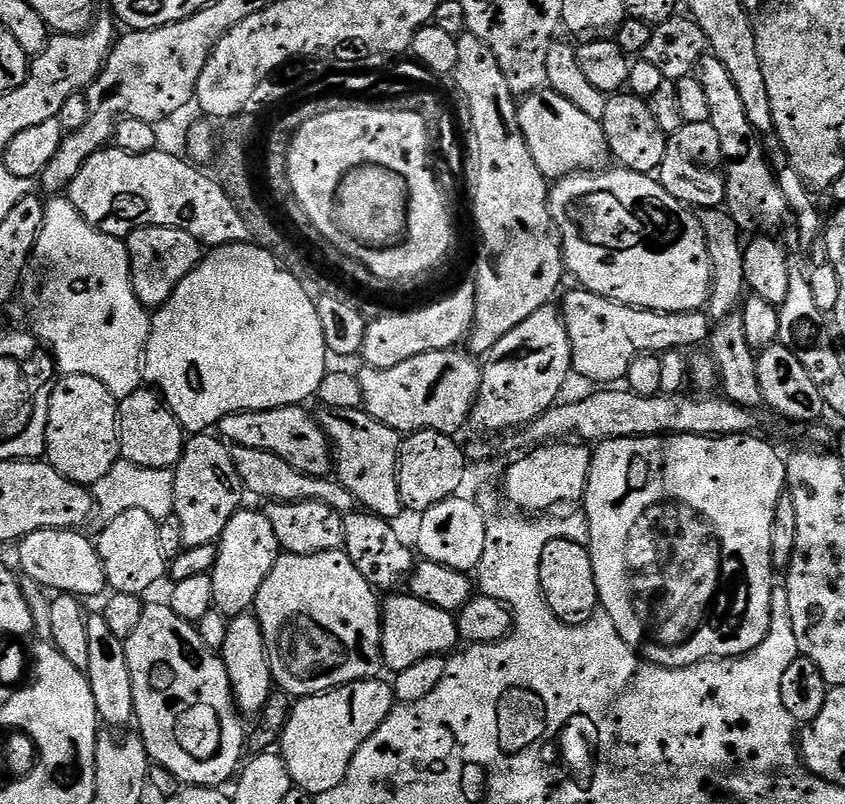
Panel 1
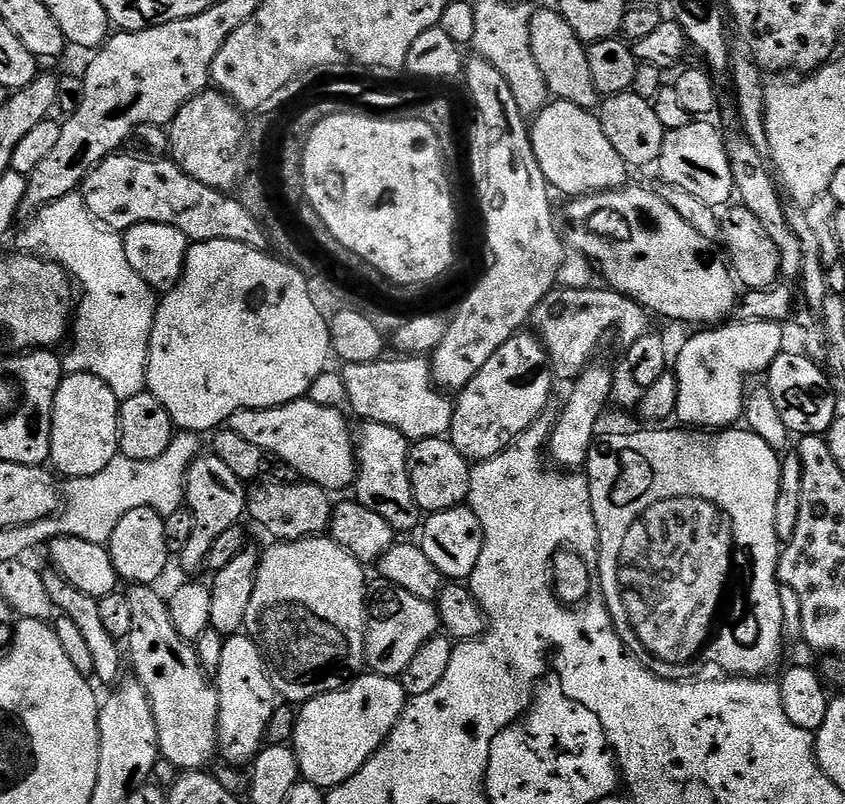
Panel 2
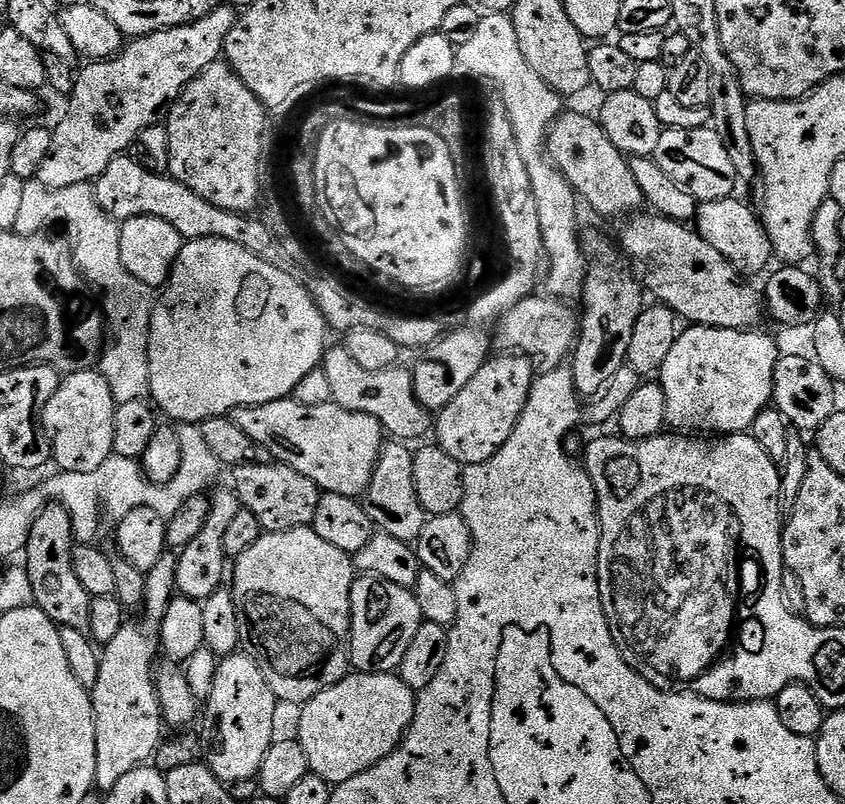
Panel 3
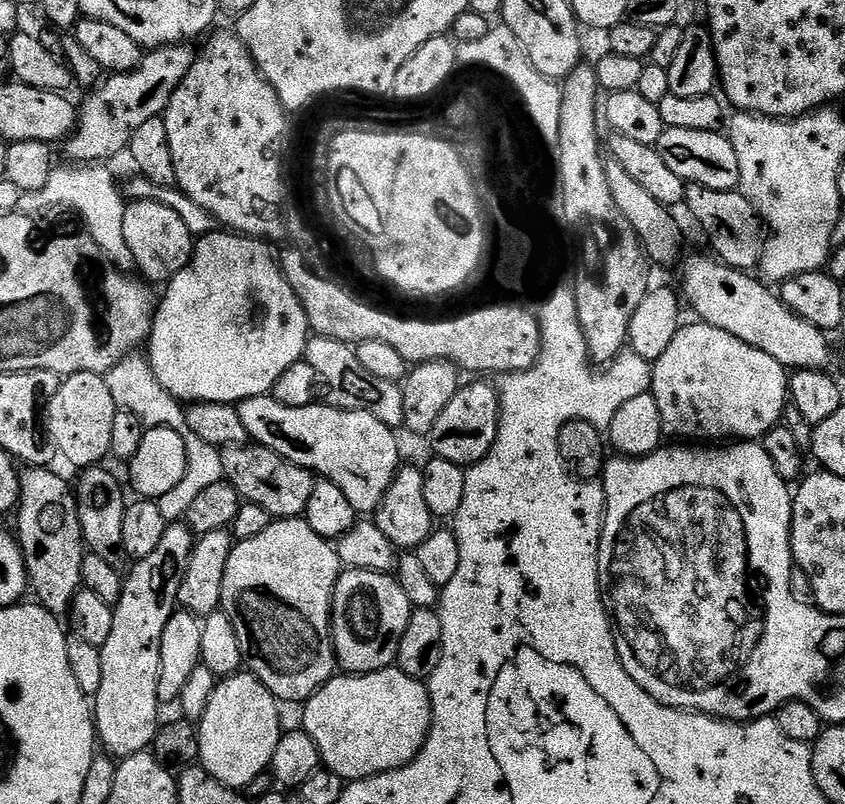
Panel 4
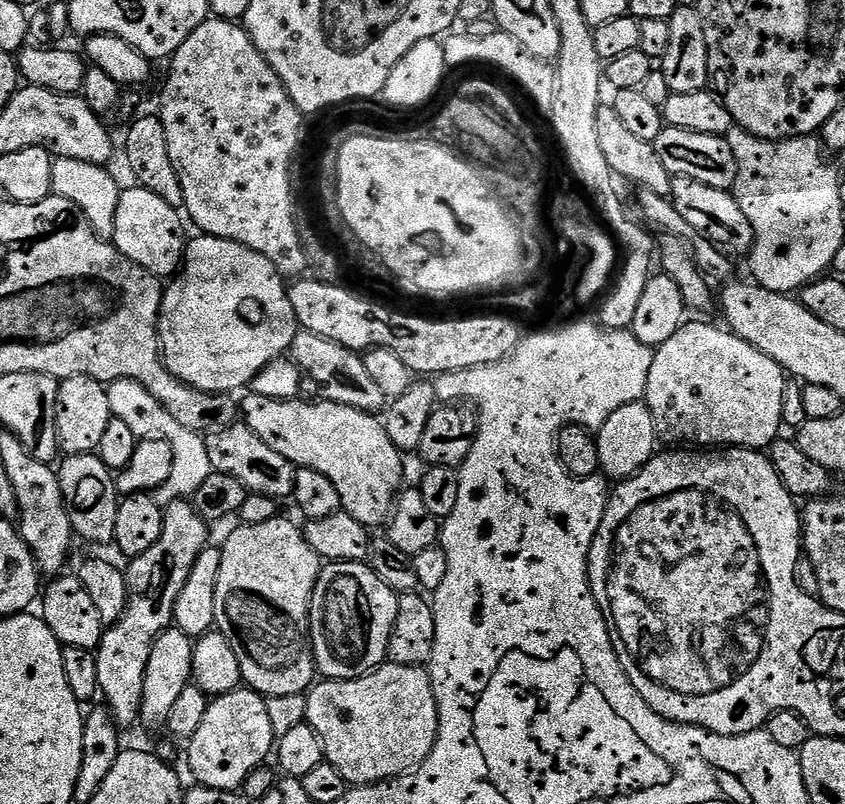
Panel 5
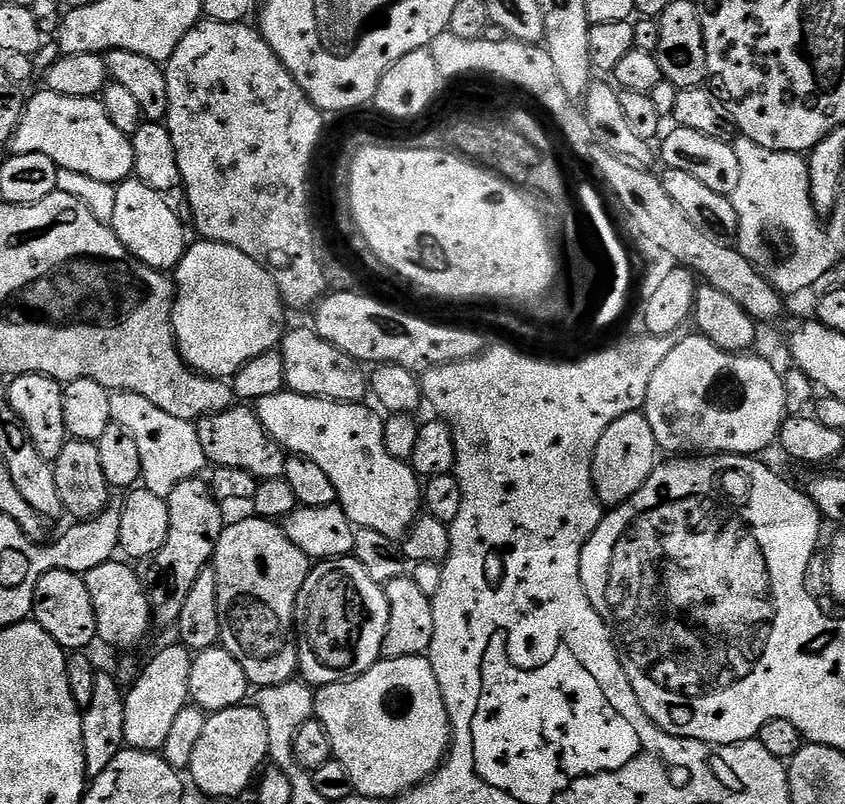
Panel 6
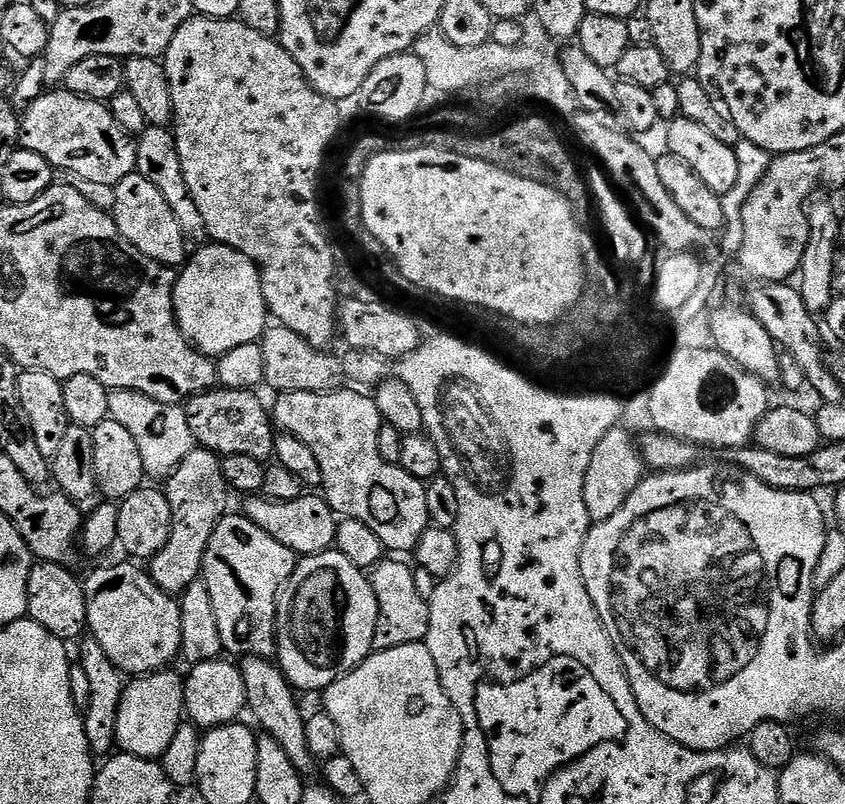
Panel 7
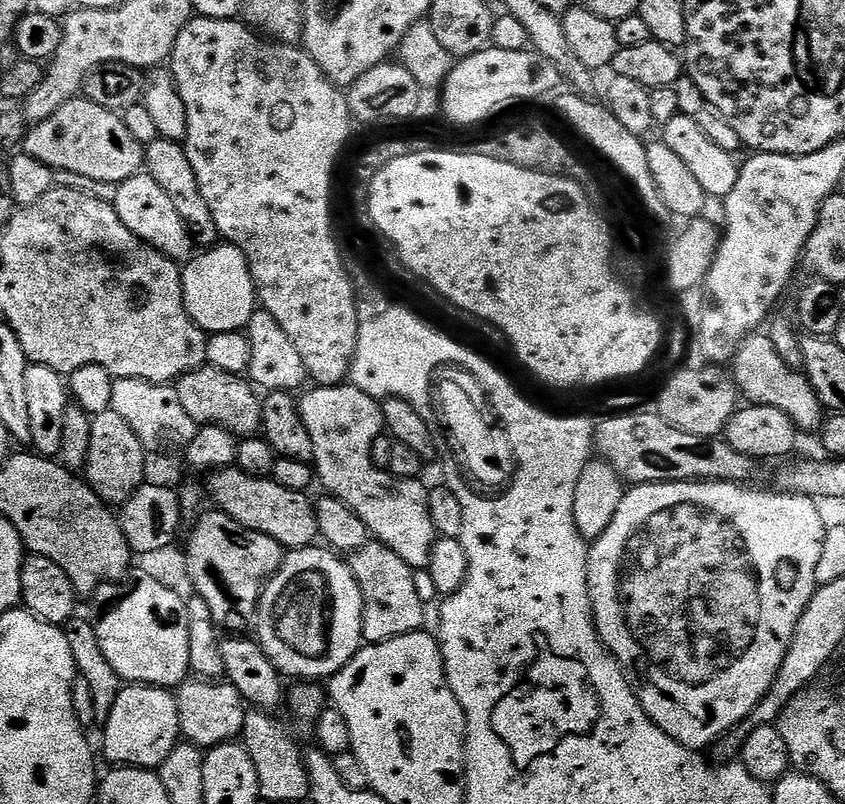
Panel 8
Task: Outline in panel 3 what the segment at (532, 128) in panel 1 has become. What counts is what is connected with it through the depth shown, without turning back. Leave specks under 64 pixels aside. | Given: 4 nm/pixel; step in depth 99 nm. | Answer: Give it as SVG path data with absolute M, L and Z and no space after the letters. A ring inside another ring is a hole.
M565 111L548 129L549 160L570 182L577 197L582 198L596 212L604 216L616 216L619 212L635 213L645 207L642 190L638 190L638 181L628 165L629 157L619 152L606 138L599 119L583 116L580 112Z

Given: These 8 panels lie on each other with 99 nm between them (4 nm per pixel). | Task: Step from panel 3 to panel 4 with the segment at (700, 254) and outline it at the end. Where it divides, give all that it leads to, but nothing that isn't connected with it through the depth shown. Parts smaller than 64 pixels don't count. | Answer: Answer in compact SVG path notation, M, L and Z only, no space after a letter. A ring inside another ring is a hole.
M692 256L683 261L682 296L687 307L689 304L703 323L726 330L726 334L734 334L734 338L742 338L742 342L770 354L770 358L774 358L785 370L824 370L829 367L829 337L825 333L791 312L779 295L768 289L771 287L763 279L755 275L752 277L747 271L730 268L719 259L708 256Z

